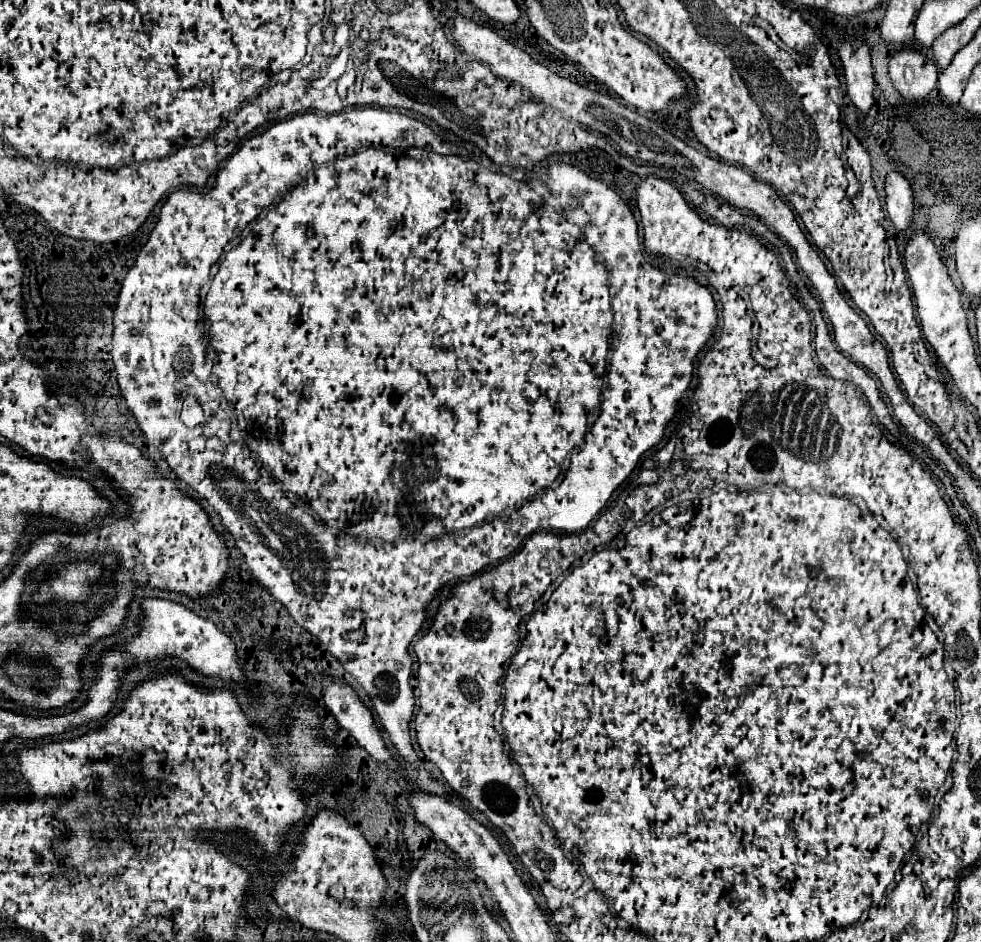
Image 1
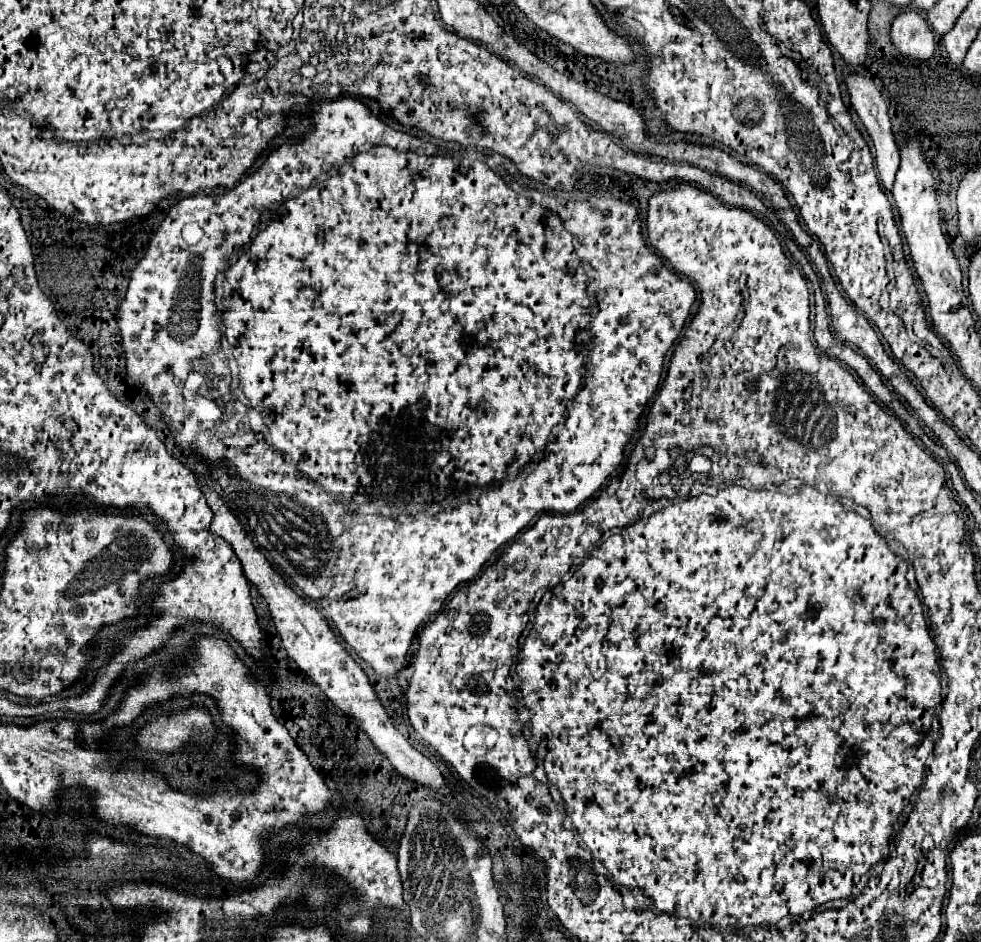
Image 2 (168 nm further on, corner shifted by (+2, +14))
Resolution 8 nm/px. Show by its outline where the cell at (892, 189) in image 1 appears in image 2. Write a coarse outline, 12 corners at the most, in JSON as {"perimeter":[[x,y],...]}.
{"perimeter":[[849,75],[851,103],[865,123],[881,181],[893,189],[901,157],[887,105],[869,77]]}

